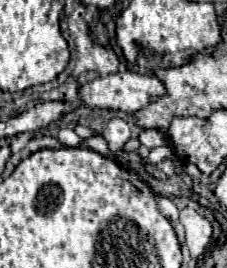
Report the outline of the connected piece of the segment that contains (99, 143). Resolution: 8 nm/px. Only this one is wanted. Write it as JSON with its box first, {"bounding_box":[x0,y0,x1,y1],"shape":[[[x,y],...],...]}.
{"bounding_box":[78,135,116,159],"shape":[[[102,135],[88,137],[88,139],[82,139],[78,147],[86,147],[86,149],[95,150],[107,158],[116,159],[116,155],[114,155],[114,153],[111,153],[108,144]]]}

